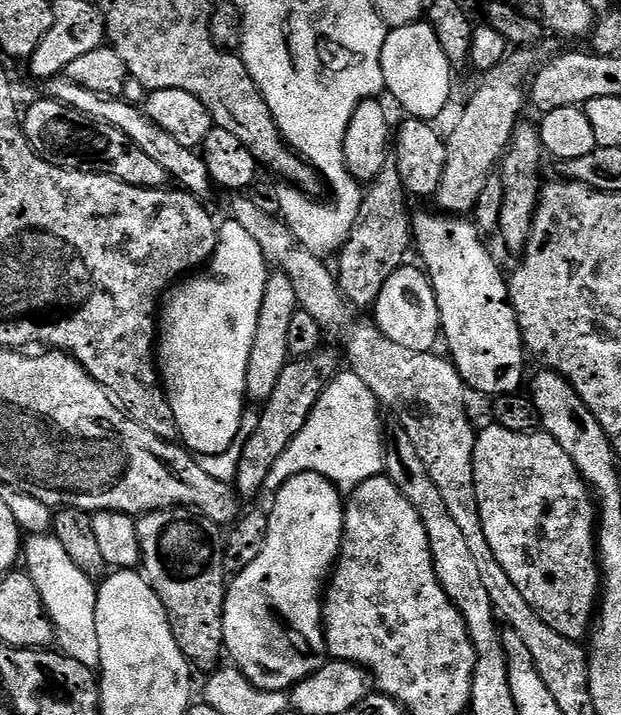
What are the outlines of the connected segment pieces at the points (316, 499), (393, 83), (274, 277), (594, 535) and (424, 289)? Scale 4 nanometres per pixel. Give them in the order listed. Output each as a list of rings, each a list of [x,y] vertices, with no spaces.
[[[299,473],[297,476],[291,478],[291,480],[284,483],[280,488],[275,489],[274,496],[276,496],[276,501],[273,502],[272,508],[268,512],[268,533],[266,534],[266,546],[262,546],[262,554],[258,554],[258,559],[254,562],[250,562],[250,566],[246,566],[246,570],[242,570],[242,574],[231,577],[230,583],[228,585],[228,597],[224,600],[224,647],[226,649],[227,655],[230,657],[232,655],[231,663],[235,667],[239,668],[240,673],[250,681],[251,684],[256,688],[261,688],[267,692],[288,692],[289,690],[296,687],[301,680],[305,680],[308,676],[314,675],[322,665],[329,663],[330,657],[328,654],[328,643],[324,640],[324,614],[322,611],[322,597],[326,592],[326,585],[330,580],[330,573],[333,571],[336,560],[340,556],[340,543],[344,537],[344,506],[345,501],[342,499],[342,493],[339,488],[336,488],[331,481],[327,480],[326,477],[322,477],[317,473]]]
[[[427,22],[393,28],[382,46],[382,74],[387,95],[392,95],[408,111],[409,117],[435,121],[435,116],[448,104],[452,96],[451,62],[438,46],[438,34]]]
[[[279,270],[273,271],[266,282],[266,294],[262,294],[262,310],[258,310],[258,330],[254,330],[254,346],[250,350],[250,362],[246,366],[246,396],[249,401],[263,402],[270,398],[270,394],[274,394],[274,386],[277,385],[282,370],[290,363],[289,327],[299,307],[298,294],[294,294],[294,285],[291,284],[290,278],[286,278],[286,274]]]
[[[495,422],[489,423],[489,425],[489,428],[481,427],[479,429],[472,459],[474,482],[478,494],[478,510],[482,518],[482,530],[486,530],[486,542],[490,542],[490,550],[494,550],[494,558],[498,558],[498,566],[502,566],[502,570],[506,570],[506,578],[510,578],[510,582],[514,582],[514,586],[518,586],[518,594],[522,594],[522,598],[526,598],[526,602],[530,602],[530,606],[539,614],[542,622],[546,622],[546,626],[550,626],[558,634],[570,640],[583,641],[583,636],[585,639],[593,627],[594,613],[598,608],[598,597],[602,592],[602,569],[598,563],[598,508],[594,503],[593,493],[587,482],[580,477],[578,466],[574,466],[570,454],[566,454],[566,450],[562,450],[562,446],[558,446],[558,442],[547,432],[543,430],[515,432],[506,430]]]
[[[405,266],[388,279],[382,294],[374,301],[374,323],[382,330],[382,334],[386,334],[386,338],[390,338],[390,342],[410,352],[430,352],[437,347],[436,340],[438,344],[442,336],[440,311],[432,283],[428,281],[428,273],[416,268]]]

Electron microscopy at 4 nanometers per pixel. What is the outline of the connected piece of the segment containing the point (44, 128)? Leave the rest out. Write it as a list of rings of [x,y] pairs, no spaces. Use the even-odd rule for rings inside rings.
[[[43,99],[23,109],[22,127],[30,146],[46,162],[71,172],[99,172],[101,176],[113,176],[139,188],[162,188],[169,183],[166,170],[138,150],[138,146],[134,146],[122,130],[99,124],[97,120],[75,112],[54,99]]]

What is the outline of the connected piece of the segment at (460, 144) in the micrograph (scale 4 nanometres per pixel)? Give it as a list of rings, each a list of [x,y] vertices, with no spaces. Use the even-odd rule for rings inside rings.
[[[515,49],[511,51],[502,63],[494,70],[486,72],[481,77],[481,84],[476,93],[468,100],[460,121],[452,128],[452,133],[446,136],[446,170],[442,170],[442,182],[434,197],[435,207],[444,214],[468,214],[468,211],[479,202],[488,188],[488,179],[493,179],[498,165],[504,158],[504,151],[512,141],[512,132],[521,123],[526,108],[526,89],[529,78],[539,65],[538,52],[535,49]]]

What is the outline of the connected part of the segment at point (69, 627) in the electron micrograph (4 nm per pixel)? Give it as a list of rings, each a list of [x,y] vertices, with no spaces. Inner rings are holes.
[[[51,534],[28,536],[22,548],[22,560],[26,565],[28,577],[38,586],[38,594],[44,609],[52,620],[54,640],[63,655],[82,662],[82,666],[99,669],[100,651],[98,650],[98,630],[96,629],[96,589],[97,585],[67,556]]]

